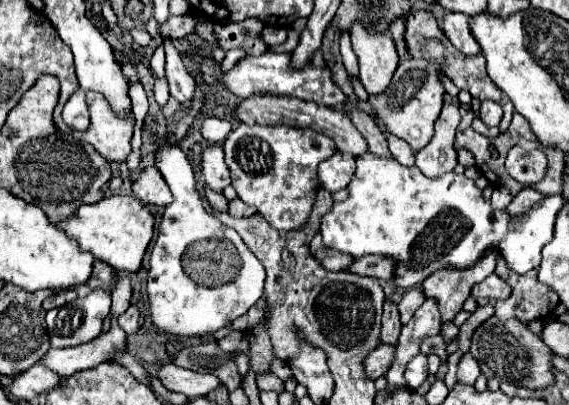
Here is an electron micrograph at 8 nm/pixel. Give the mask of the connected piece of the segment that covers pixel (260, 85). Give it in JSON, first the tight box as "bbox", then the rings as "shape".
{"bbox":[219,52,345,108],"shape":[[[265,52],[261,56],[239,58],[231,70],[227,72],[223,70],[219,74],[219,84],[239,98],[249,98],[253,94],[281,94],[281,96],[297,96],[301,100],[311,100],[315,104],[323,104],[329,108],[341,106],[345,102],[345,94],[337,84],[333,84],[329,68],[315,68],[309,62],[305,68],[295,70],[291,66],[291,54]]]}

